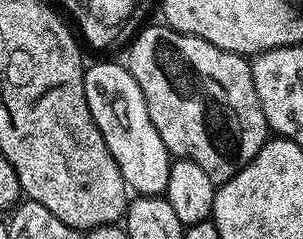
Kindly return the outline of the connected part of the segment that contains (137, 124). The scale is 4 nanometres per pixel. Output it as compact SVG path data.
M102 61L99 65L89 66L86 69L84 91L92 119L96 127L100 127L104 143L108 143L108 151L112 151L112 159L116 159L116 167L120 167L120 175L124 175L127 186L135 194L144 197L165 194L172 155L164 147L164 139L160 139L160 131L156 131L148 115L144 95L129 68L125 64L117 65L114 61Z

